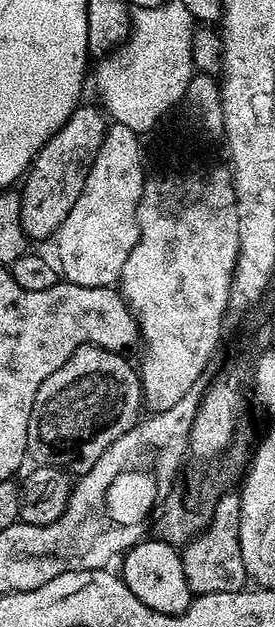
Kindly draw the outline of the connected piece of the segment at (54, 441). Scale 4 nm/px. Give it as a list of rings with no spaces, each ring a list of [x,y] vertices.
[[[82,344],[36,390],[36,398],[32,402],[32,414],[28,422],[27,453],[34,456],[39,465],[60,468],[71,474],[81,474],[92,469],[98,458],[125,431],[128,431],[139,419],[138,407],[143,407],[142,382],[140,372],[126,361],[127,357],[120,352],[109,352],[106,348],[97,348],[95,344]]]

